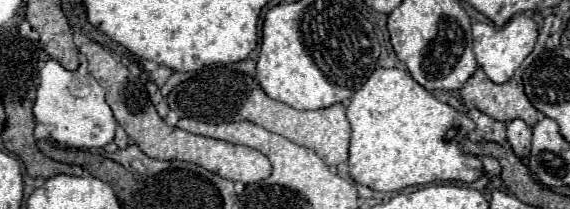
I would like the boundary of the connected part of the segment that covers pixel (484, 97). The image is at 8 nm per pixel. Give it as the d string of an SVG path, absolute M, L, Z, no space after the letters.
M477 69L461 89L461 99L465 105L473 105L497 121L523 119L529 127L539 121L539 111L531 105L523 91L519 77L509 79L503 85L493 83L483 69Z

